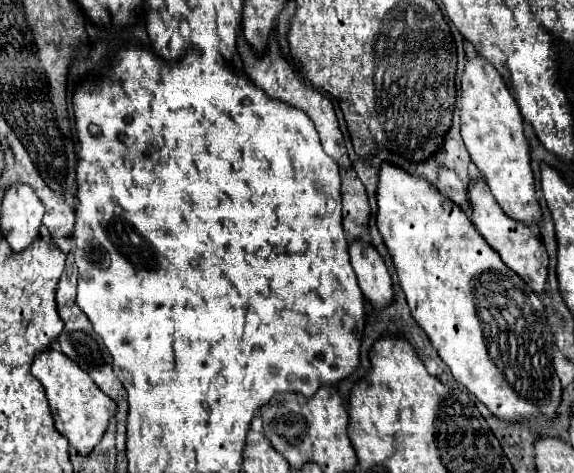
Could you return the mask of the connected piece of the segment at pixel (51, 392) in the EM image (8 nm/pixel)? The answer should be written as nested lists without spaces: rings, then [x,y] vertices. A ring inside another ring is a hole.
[[[48,349],[38,353],[32,363],[32,375],[42,383],[46,391],[56,429],[80,455],[88,455],[102,439],[108,421],[114,417],[116,403],[96,387],[96,383],[90,379],[90,375],[86,375],[86,371],[78,367],[78,363],[74,363],[60,351]]]

